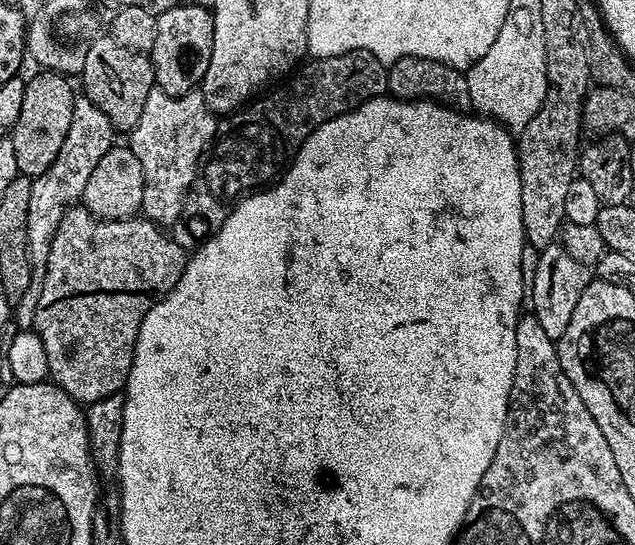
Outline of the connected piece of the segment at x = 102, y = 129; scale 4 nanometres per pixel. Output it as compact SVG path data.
M80 97L73 105L73 120L70 121L69 133L62 143L61 151L54 157L53 164L41 175L32 179L30 189L30 213L26 216L26 245L29 252L46 253L58 233L58 225L68 208L81 202L86 181L94 173L94 165L106 157L114 145L114 128L110 117L94 105L87 97Z

